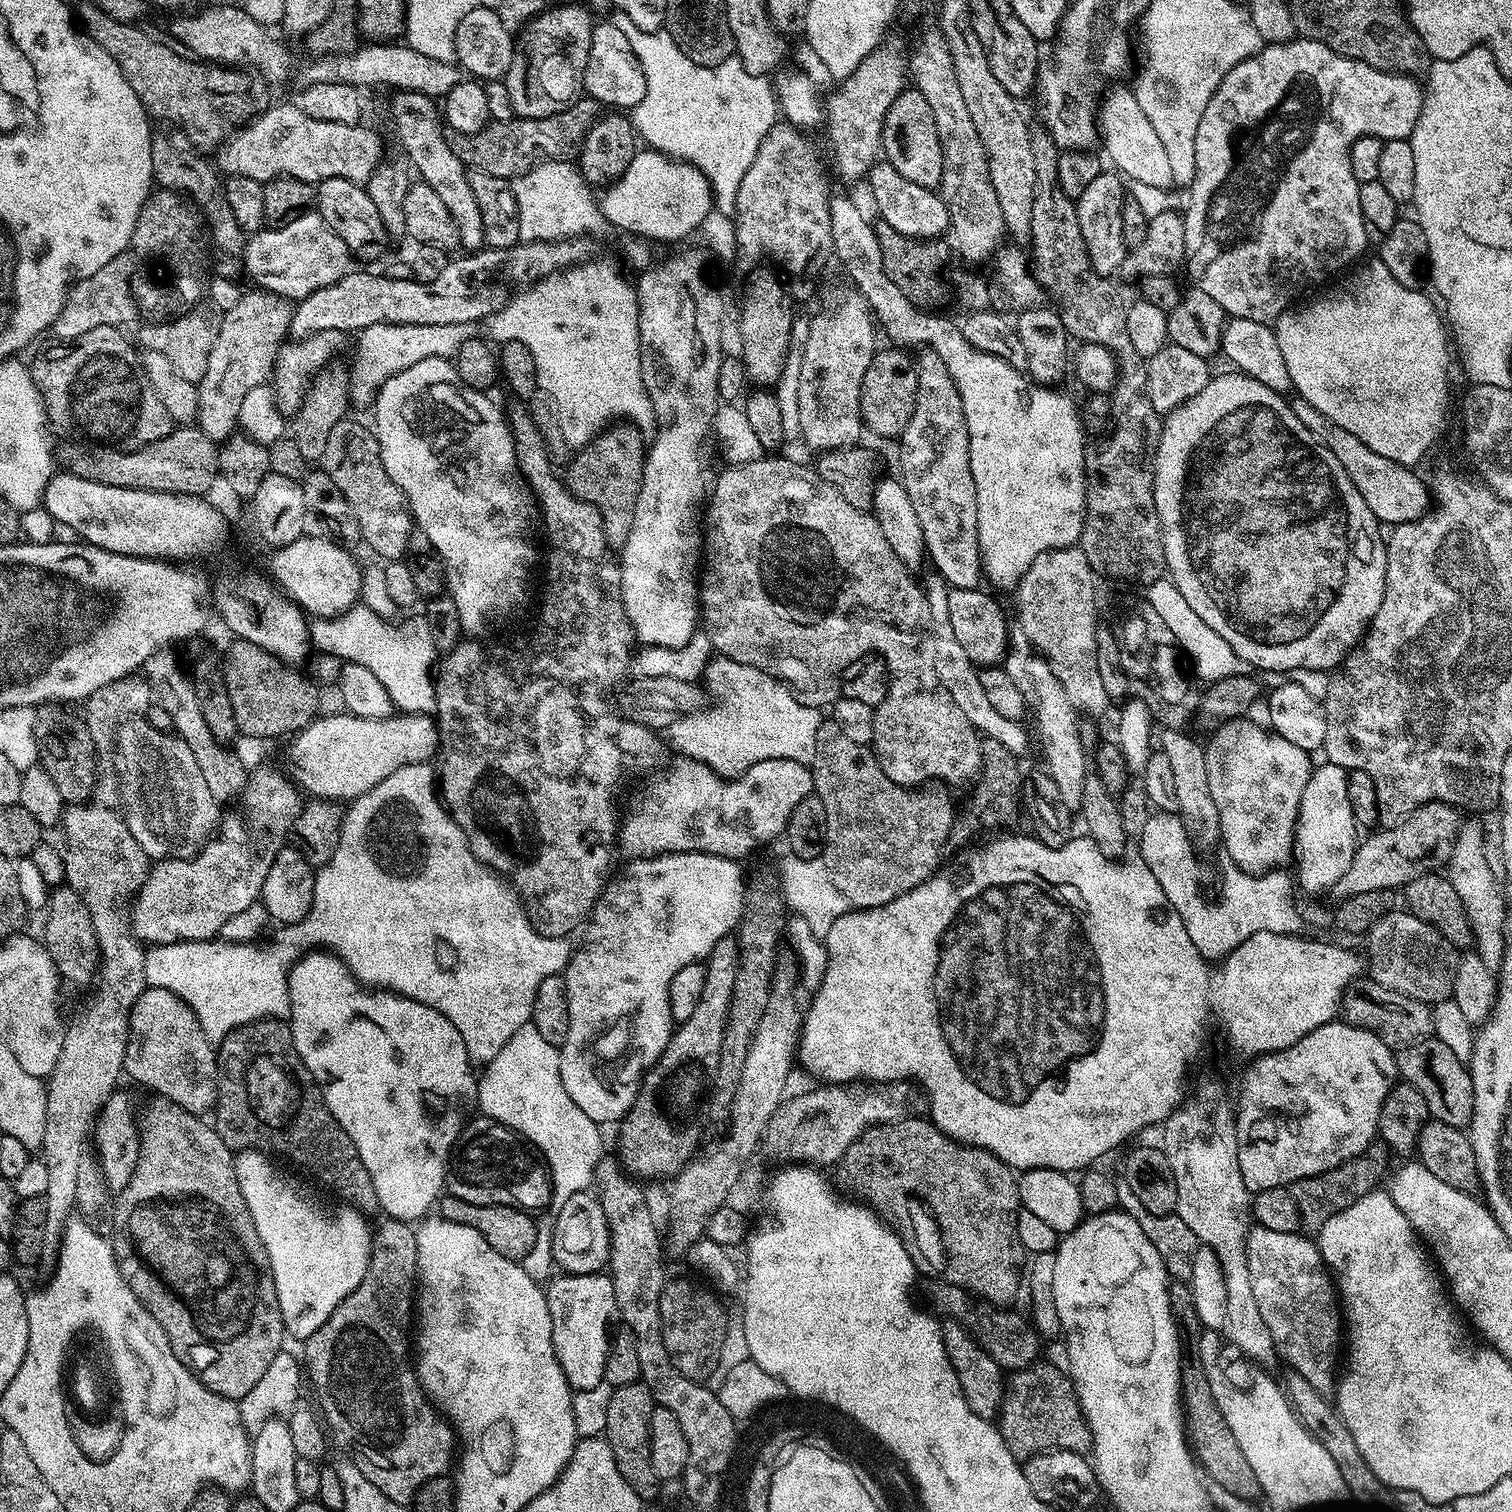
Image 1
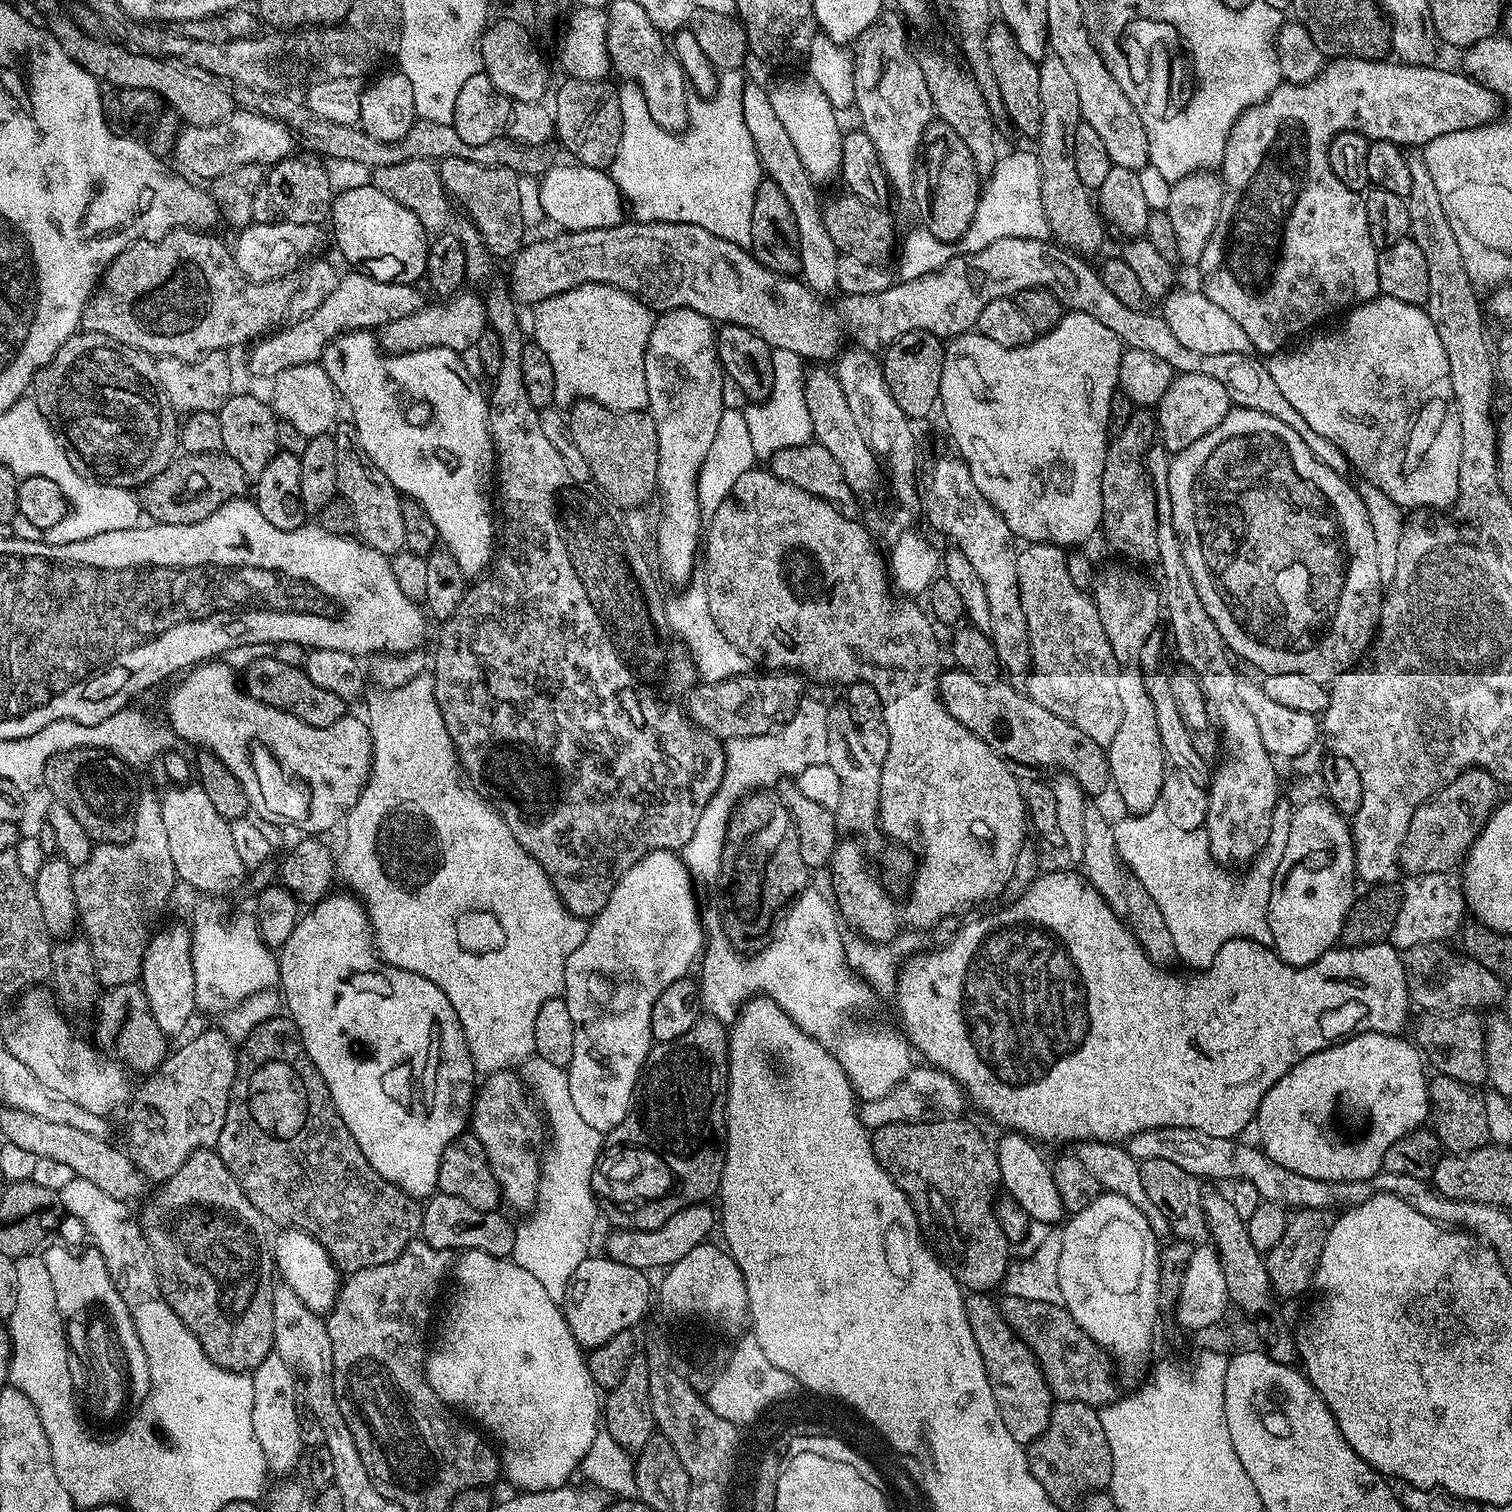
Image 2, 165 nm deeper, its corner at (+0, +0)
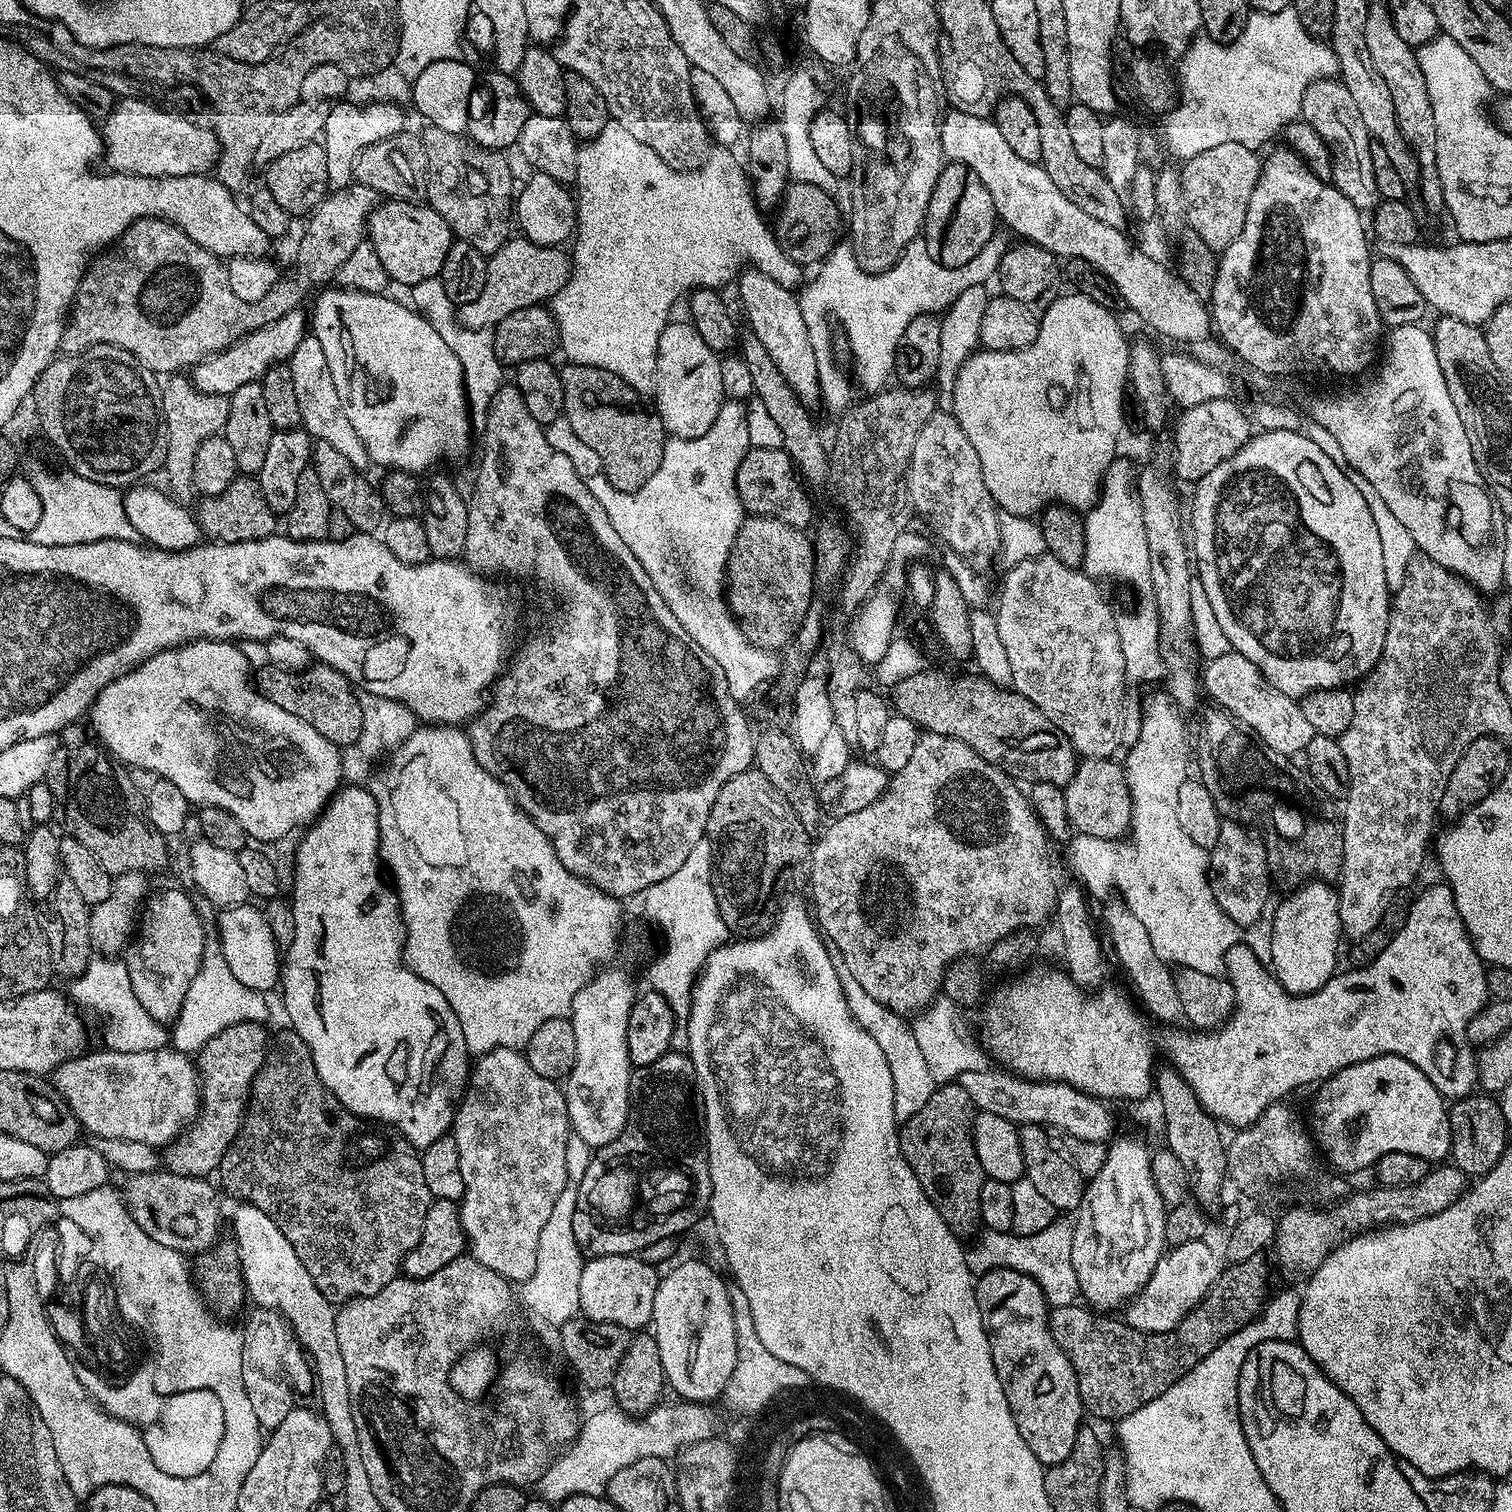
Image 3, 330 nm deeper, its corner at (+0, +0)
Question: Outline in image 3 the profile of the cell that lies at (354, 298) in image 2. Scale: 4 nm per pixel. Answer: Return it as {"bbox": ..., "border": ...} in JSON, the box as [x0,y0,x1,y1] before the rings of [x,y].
{"bbox":[190,308,306,396],"border":[[[300,308],[290,310],[290,314],[282,314],[278,322],[270,322],[250,334],[246,334],[241,340],[233,342],[229,348],[221,352],[215,352],[207,356],[191,369],[190,379],[199,392],[206,394],[218,394],[219,396],[231,396],[238,386],[254,384],[264,379],[274,364],[287,362],[298,350],[298,342],[302,342],[306,335],[306,316]]]}

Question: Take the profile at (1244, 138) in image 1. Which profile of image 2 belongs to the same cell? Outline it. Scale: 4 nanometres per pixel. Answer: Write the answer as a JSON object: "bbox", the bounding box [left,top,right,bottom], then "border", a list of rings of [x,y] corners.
{"bbox":[1198,56,1502,354],"border":[[[1358,56],[1329,59],[1310,82],[1305,84],[1280,83],[1263,102],[1247,108],[1232,123],[1226,150],[1218,165],[1218,175],[1224,182],[1224,197],[1220,203],[1220,213],[1218,222],[1214,226],[1214,234],[1210,234],[1210,242],[1206,242],[1206,248],[1202,250],[1202,258],[1198,265],[1201,284],[1199,287],[1204,296],[1210,298],[1210,302],[1214,302],[1214,306],[1222,306],[1222,310],[1226,310],[1226,314],[1230,314],[1230,318],[1234,318],[1234,322],[1238,322],[1238,326],[1242,326],[1242,330],[1246,330],[1246,338],[1250,338],[1252,347],[1257,353],[1271,354],[1281,351],[1285,345],[1297,339],[1295,336],[1299,332],[1307,333],[1312,330],[1307,330],[1307,328],[1322,323],[1327,316],[1332,316],[1335,312],[1347,313],[1353,306],[1375,300],[1377,296],[1381,295],[1378,282],[1378,250],[1370,238],[1370,226],[1366,226],[1364,196],[1350,190],[1350,186],[1342,186],[1342,182],[1338,182],[1334,170],[1330,170],[1328,147],[1339,132],[1360,132],[1363,136],[1367,136],[1369,141],[1389,140],[1391,144],[1401,146],[1407,146],[1407,144],[1423,146],[1429,144],[1434,138],[1442,138],[1442,134],[1454,134],[1458,130],[1470,130],[1493,123],[1501,115],[1502,101],[1500,97],[1463,71],[1451,72],[1448,68],[1403,62],[1387,64],[1386,61],[1387,59],[1384,58],[1365,60]]]}

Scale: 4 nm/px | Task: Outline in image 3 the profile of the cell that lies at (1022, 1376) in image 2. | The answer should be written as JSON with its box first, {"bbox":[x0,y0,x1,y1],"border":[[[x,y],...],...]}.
{"bbox":[975,1268,1086,1464],"border":[[[995,1268],[984,1273],[975,1281],[975,1286],[978,1310],[982,1314],[990,1342],[990,1354],[994,1358],[994,1370],[998,1374],[998,1382],[1002,1382],[1002,1390],[1006,1394],[1010,1414],[1014,1414],[1018,1434],[1022,1434],[1026,1446],[1030,1446],[1030,1451],[1040,1464],[1061,1464],[1070,1458],[1070,1450],[1074,1450],[1074,1438],[1082,1426],[1083,1420],[1080,1419],[1086,1415],[1086,1409],[1080,1397],[1074,1366],[1070,1366],[1070,1358],[1066,1358],[1064,1351],[1054,1342],[1052,1327],[1048,1324],[1050,1305],[1042,1294],[1042,1286],[1038,1286],[1038,1282],[1026,1274],[1005,1268]]]}

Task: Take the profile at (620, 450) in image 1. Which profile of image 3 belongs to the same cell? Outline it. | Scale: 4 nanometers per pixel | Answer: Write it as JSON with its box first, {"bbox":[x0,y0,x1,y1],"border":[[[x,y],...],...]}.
{"bbox":[559,362,666,492],"border":[[[571,362],[565,363],[565,368],[559,369],[560,377],[562,378],[562,390],[564,391],[564,410],[562,415],[569,420],[570,427],[574,430],[574,434],[578,438],[586,442],[586,445],[598,454],[601,459],[601,466],[603,468],[602,475],[610,481],[613,488],[619,492],[636,492],[643,484],[650,478],[650,474],[654,474],[654,470],[658,470],[658,466],[662,462],[662,454],[664,453],[664,446],[666,443],[666,433],[664,431],[664,423],[658,413],[651,407],[644,405],[645,397],[641,393],[636,392],[631,386],[622,378],[618,378],[618,374],[610,374],[610,370],[602,370],[598,366],[586,366],[585,364],[574,364]]]}

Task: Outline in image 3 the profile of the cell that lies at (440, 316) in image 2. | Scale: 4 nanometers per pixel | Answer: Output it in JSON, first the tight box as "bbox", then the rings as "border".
{"bbox":[458,238,572,330],"border":[[[527,238],[516,239],[509,239],[507,244],[487,257],[482,292],[474,302],[467,302],[458,308],[458,319],[462,327],[491,330],[498,322],[502,322],[502,318],[514,314],[514,310],[551,301],[571,278],[572,260],[563,247],[533,244]]]}

